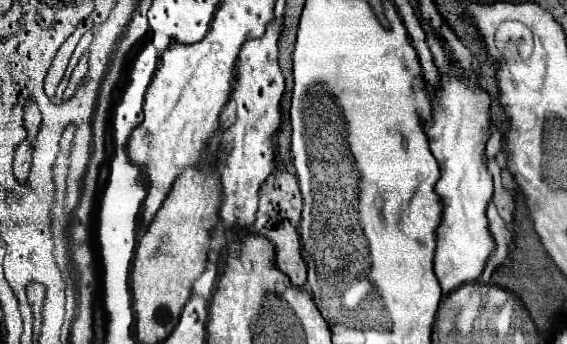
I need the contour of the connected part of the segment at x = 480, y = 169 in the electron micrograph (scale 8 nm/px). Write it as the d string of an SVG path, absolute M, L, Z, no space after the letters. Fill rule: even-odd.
M426 25L428 45L432 49L434 61L442 73L442 91L434 93L432 101L432 125L426 127L430 141L430 151L440 165L440 179L436 183L436 193L442 203L442 221L436 229L436 259L434 273L442 287L442 295L452 293L460 285L474 283L484 273L488 259L494 255L496 243L488 229L486 209L492 201L492 177L484 163L484 143L488 139L488 107L490 95L478 85L466 87L458 79L458 71L452 67L450 59L444 55L434 29Z

